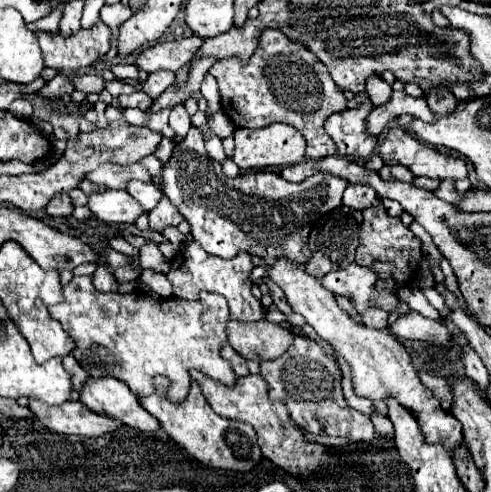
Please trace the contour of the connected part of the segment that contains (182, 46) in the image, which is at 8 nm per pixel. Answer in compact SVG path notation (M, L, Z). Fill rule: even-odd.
M196 35L174 39L174 41L164 41L156 43L154 47L148 47L140 53L136 67L144 69L146 73L154 73L158 69L168 69L168 71L178 71L186 63L190 63L200 49L204 41Z

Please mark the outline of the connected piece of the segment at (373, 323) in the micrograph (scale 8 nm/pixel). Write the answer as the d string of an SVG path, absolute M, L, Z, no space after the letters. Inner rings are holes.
M368 309L366 313L362 313L364 323L368 327L376 327L376 329L386 329L388 325L388 313L380 311L380 309Z

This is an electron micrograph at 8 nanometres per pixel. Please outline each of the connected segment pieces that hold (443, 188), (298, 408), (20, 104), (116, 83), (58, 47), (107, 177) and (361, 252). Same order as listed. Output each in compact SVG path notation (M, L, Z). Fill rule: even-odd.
M446 179L446 181L442 181L442 183L440 183L440 187L438 187L434 193L436 193L436 197L440 197L440 199L444 199L444 201L452 203L452 205L460 205L460 201L464 199L464 195L456 191L454 181L448 181L448 179Z
M296 337L290 349L272 361L260 363L260 373L270 387L270 397L274 401L284 401L292 419L300 429L312 435L336 435L348 437L352 441L372 441L374 429L370 417L350 409L342 395L342 375L338 365L308 337Z
M24 99L14 101L14 103L12 103L12 107L10 107L10 111L12 111L16 117L24 120L30 119L32 110L32 105L28 101L24 101Z
M120 79L106 81L106 83L104 83L104 89L106 89L114 99L116 99L116 97L120 97L122 93L132 93L132 91L134 91L134 87L132 87L132 85L128 85L128 83L120 81Z
M100 19L90 29L64 37L62 33L36 31L40 49L44 49L46 67L56 71L74 71L92 65L110 49L110 27Z
M134 163L134 165L128 165L128 167L100 165L96 171L92 171L88 175L88 179L94 181L94 183L100 183L100 185L108 185L110 189L126 189L126 183L130 183L134 179L150 183L152 181L152 175L140 163Z
M380 205L376 207L368 207L362 211L364 215L364 221L362 221L362 229L360 229L360 243L358 243L358 249L356 249L356 259L354 263L358 265L364 265L364 267L372 267L374 261L388 261L388 263L394 263L394 271L392 271L392 279L396 281L396 287L402 287L408 283L408 277L414 277L410 275L408 271L410 269L418 269L418 261L420 261L420 239L416 239L410 229L406 225L402 225L400 217L390 217Z

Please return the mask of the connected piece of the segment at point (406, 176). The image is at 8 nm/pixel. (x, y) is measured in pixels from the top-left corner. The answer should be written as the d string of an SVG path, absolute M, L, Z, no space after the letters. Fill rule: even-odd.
M384 165L380 169L380 175L386 181L402 181L402 183L412 183L416 179L412 171L408 171L408 167L404 165Z

